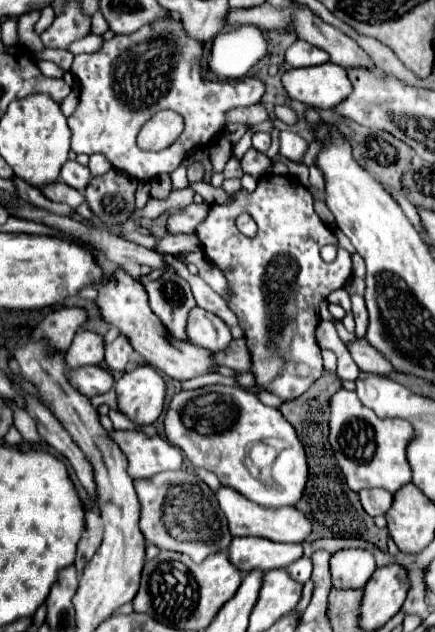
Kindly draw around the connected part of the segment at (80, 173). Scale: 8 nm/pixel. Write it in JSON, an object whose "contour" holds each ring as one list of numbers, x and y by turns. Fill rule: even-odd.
{"contour":[[68,160,62,168,62,174,60,174,60,180,66,182,68,186,76,188,76,190,84,190,90,182,90,170,88,166,82,166,78,164,76,160]]}

